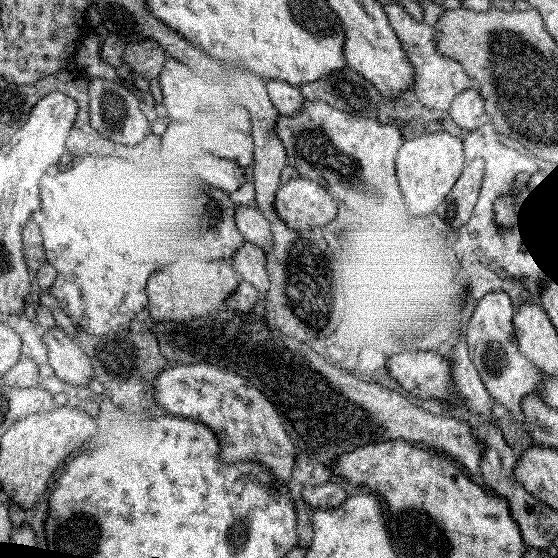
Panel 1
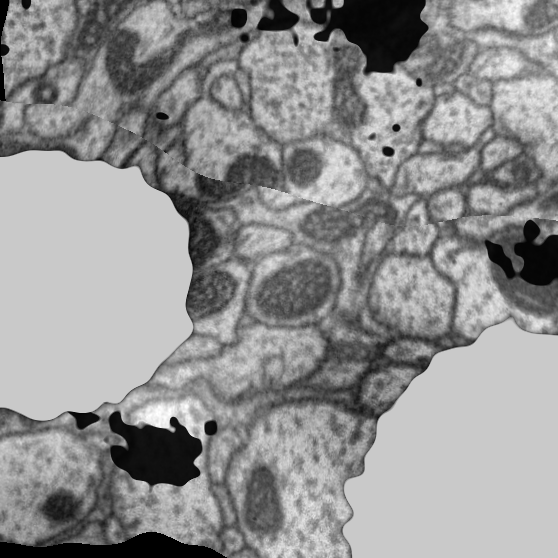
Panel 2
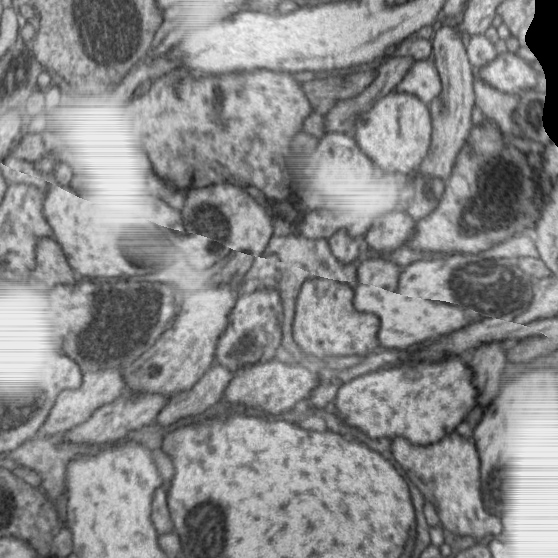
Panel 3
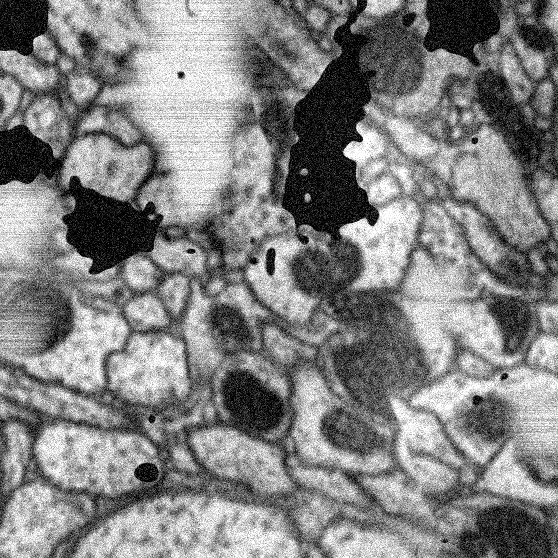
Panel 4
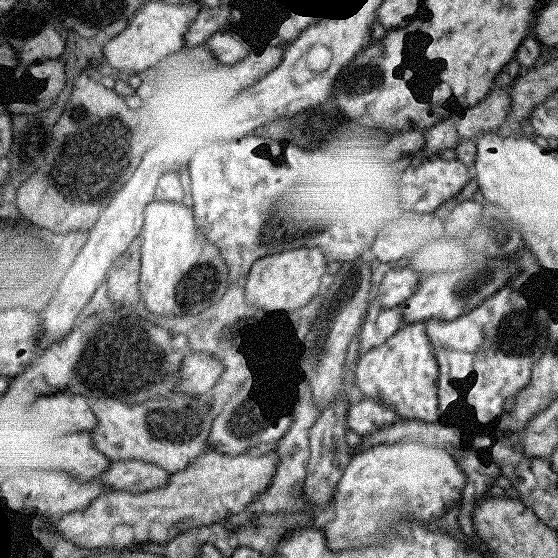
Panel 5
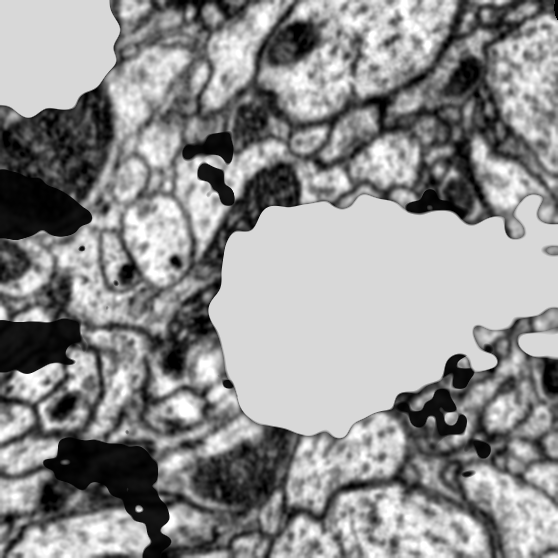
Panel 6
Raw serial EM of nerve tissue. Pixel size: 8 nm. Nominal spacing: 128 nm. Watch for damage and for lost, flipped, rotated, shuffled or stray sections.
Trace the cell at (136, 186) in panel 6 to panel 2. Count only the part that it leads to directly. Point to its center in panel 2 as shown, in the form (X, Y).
(225, 90)

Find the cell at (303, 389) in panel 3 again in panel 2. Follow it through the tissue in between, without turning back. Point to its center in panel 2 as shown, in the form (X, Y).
(300, 352)

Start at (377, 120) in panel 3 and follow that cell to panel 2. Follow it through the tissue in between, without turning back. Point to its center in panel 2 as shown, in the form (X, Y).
(535, 107)

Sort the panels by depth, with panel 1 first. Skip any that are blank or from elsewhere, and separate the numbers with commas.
1, 6, 5, 2, 4, 3

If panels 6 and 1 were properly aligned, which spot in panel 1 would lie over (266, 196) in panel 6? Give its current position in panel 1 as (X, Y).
(319, 136)

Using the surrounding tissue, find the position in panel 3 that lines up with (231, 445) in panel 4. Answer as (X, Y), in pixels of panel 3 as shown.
(255, 388)

